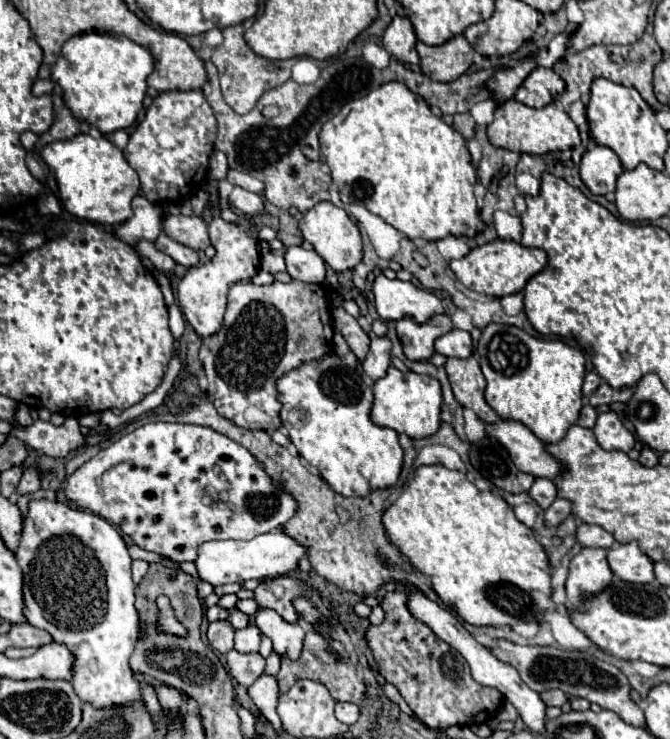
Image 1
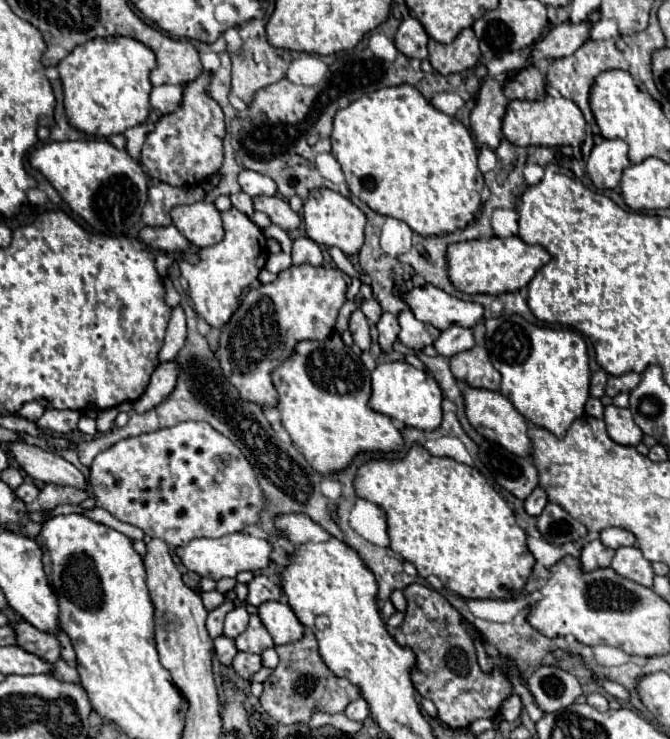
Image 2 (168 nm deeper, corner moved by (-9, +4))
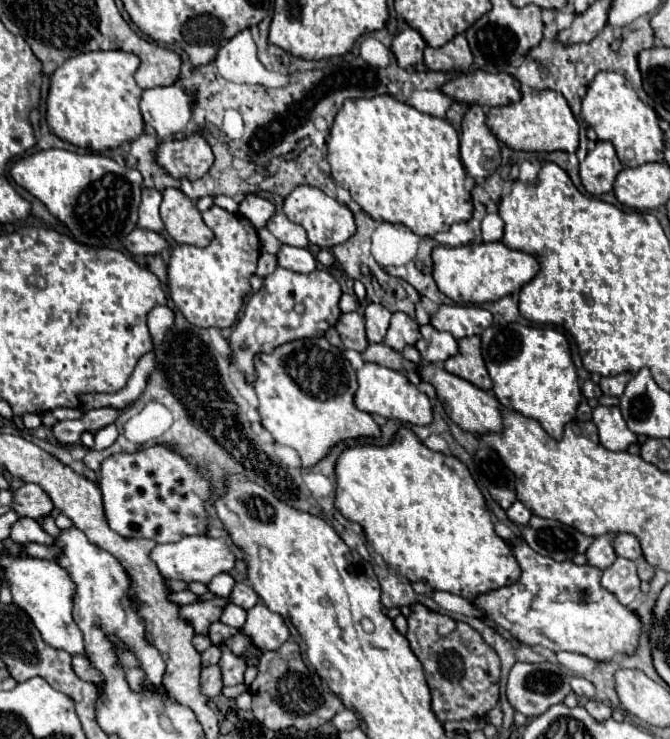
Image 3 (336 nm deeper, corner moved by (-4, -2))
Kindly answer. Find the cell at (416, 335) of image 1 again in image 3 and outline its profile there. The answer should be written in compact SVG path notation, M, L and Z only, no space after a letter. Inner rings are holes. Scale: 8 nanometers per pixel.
M402 311L394 313L392 321L390 321L390 327L386 331L384 343L388 347L392 347L394 351L402 351L406 345L414 345L418 339L420 339L418 323Z

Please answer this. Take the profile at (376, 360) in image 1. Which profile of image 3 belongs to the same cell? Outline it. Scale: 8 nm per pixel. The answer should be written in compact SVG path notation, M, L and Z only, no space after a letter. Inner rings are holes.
M368 303L364 317L366 317L366 335L368 335L368 341L370 343L382 343L384 335L388 331L392 313L384 305Z

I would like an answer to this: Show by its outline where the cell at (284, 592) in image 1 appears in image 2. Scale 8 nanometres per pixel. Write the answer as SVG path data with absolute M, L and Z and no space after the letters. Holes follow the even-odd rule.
M255 575L255 579L247 585L249 587L249 597L247 603L259 607L265 601L283 601L283 587L279 581L271 581L265 575Z

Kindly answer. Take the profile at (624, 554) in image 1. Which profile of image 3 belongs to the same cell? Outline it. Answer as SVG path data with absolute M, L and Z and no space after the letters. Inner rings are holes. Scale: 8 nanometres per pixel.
M618 557L602 575L600 585L612 593L622 605L630 605L640 595L640 579L636 573L636 563Z

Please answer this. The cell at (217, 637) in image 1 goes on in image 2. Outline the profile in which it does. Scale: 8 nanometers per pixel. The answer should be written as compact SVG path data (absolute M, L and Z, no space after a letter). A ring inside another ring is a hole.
M225 635L215 637L215 651L217 657L223 665L229 665L233 661L233 657L237 655L237 647L235 647L235 639L227 639Z

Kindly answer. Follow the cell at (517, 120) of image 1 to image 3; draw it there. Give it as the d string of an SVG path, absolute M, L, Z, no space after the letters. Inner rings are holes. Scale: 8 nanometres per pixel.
M536 91L536 93L522 93L520 101L502 105L502 107L490 107L486 113L486 125L494 133L498 141L502 141L506 147L516 151L566 151L574 153L578 149L578 123L558 91Z

